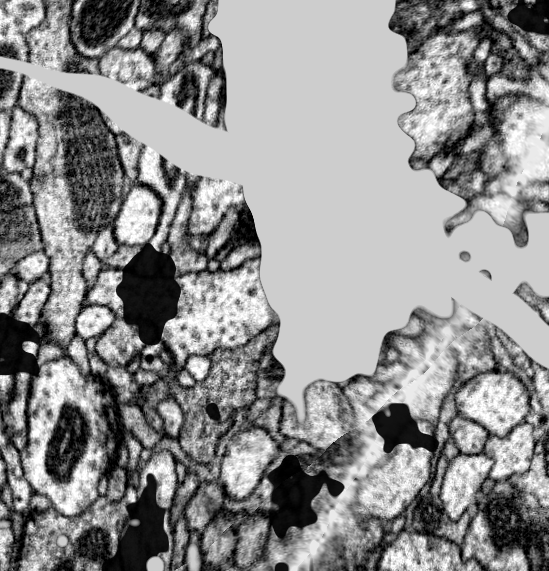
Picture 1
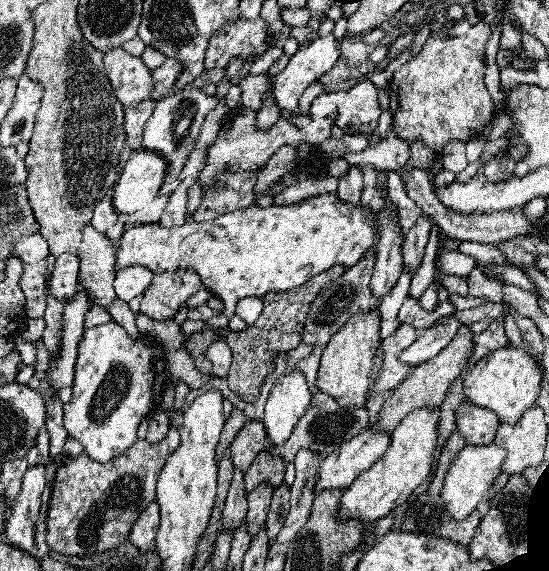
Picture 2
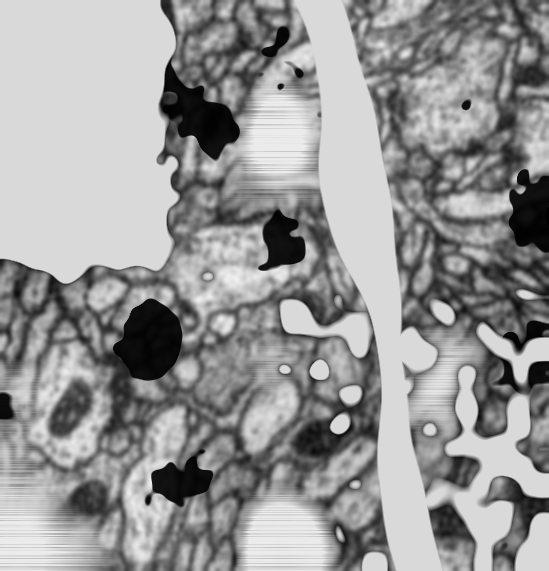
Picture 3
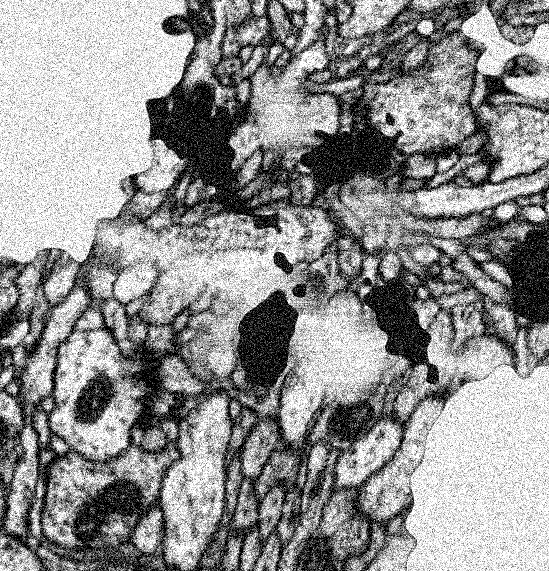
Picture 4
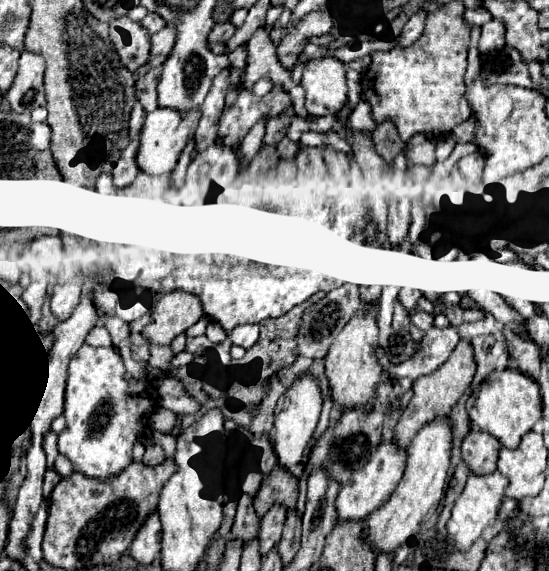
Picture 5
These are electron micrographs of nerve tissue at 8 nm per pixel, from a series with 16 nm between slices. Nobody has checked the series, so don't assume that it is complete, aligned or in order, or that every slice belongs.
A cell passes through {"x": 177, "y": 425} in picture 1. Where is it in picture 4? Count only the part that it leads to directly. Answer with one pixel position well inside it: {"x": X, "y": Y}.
{"x": 234, "y": 252}

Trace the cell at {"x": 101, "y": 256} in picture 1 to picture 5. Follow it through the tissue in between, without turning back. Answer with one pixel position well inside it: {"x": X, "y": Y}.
{"x": 125, "y": 171}

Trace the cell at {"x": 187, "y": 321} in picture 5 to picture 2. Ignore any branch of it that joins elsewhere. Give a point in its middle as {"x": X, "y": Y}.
{"x": 169, "y": 291}

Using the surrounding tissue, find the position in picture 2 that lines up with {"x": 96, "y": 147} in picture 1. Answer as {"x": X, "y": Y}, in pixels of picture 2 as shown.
{"x": 100, "y": 117}

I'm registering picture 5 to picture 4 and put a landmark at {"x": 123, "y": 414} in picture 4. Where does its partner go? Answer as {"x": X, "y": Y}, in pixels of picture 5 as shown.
{"x": 127, "y": 433}

